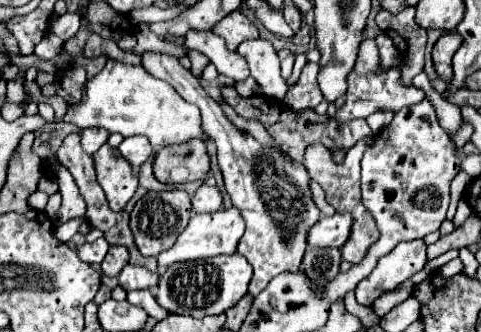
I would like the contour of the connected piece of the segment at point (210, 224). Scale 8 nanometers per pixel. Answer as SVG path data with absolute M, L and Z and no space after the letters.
M229 208L229 210L219 210L213 214L195 214L185 232L179 234L177 242L161 252L157 256L159 266L171 266L175 262L183 262L183 260L195 260L195 258L209 258L209 256L219 256L219 254L233 254L237 250L237 242L245 232L245 220L241 218L237 208Z

